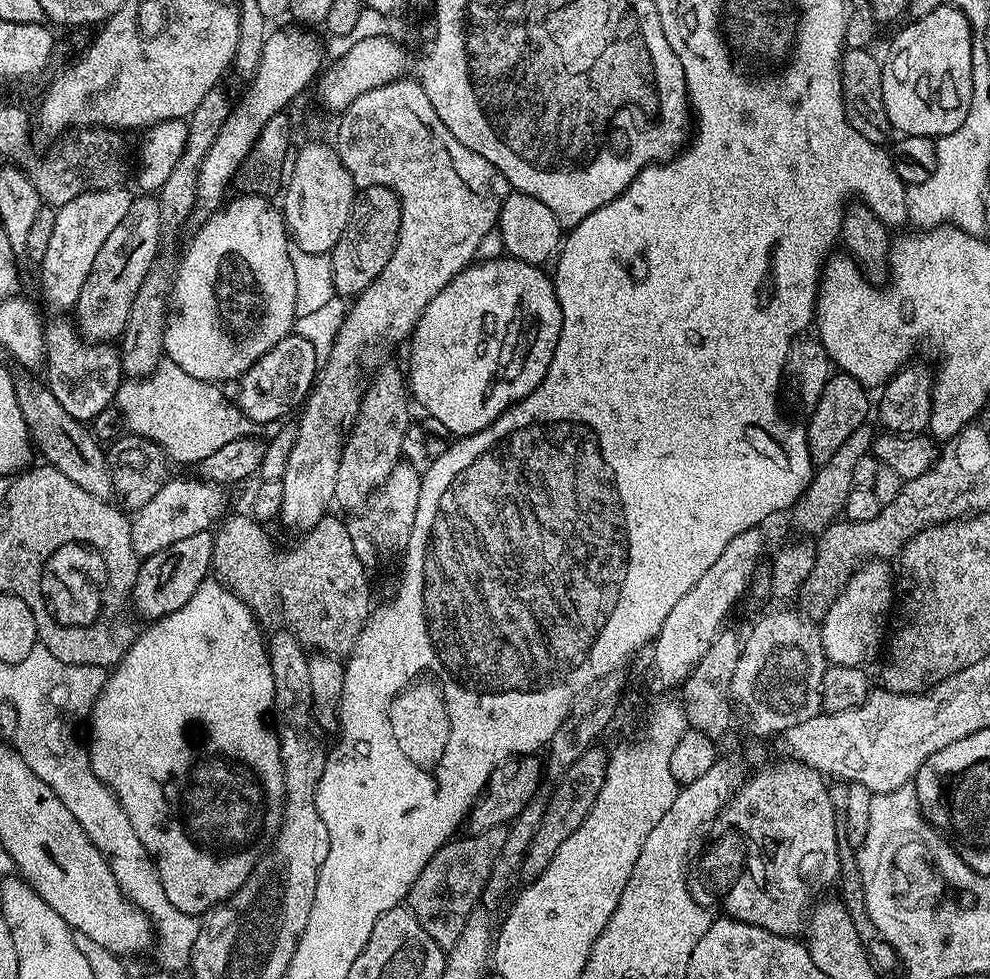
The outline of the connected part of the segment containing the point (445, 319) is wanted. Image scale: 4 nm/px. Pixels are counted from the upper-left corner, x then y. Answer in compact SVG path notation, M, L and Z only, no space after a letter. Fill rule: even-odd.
M500 254L497 260L482 260L469 264L432 299L430 306L426 306L422 318L417 322L416 328L410 337L412 349L408 352L406 383L410 389L411 399L415 403L417 400L446 431L453 432L451 435L456 438L478 434L482 430L486 430L486 426L490 426L496 421L505 410L511 408L519 400L525 400L535 388L539 388L550 370L550 362L554 358L554 350L558 346L558 338L564 325L553 277L549 273L547 276L543 272L545 269L541 265L515 260L507 254Z

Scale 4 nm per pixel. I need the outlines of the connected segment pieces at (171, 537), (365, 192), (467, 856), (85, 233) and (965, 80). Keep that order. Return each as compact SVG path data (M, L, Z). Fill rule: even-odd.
M192 476L165 481L158 494L154 494L146 506L135 509L131 517L132 545L136 555L147 558L158 554L158 550L166 550L166 546L174 546L174 542L182 542L182 538L209 531L225 515L224 492L223 487Z
M370 186L357 191L356 201L350 210L350 222L346 222L346 230L342 230L342 238L332 248L332 286L331 291L343 298L360 296L374 281L382 270L386 270L386 262L394 254L400 237L400 200L396 193L386 186Z
M502 827L461 835L443 844L434 858L426 862L422 874L418 874L407 894L406 904L414 918L418 918L422 930L426 930L426 934L430 934L430 938L434 938L440 948L447 950L454 946L454 942L458 942L458 934L462 934L462 926L466 926L470 910L474 910L486 886L498 854L502 854L507 833L508 828Z
M117 186L83 192L56 209L54 230L50 233L46 254L38 262L40 284L44 287L44 296L50 307L75 309L78 294L90 274L90 266L94 266L94 258L98 258L98 250L102 250L102 242L110 238L118 222L126 218L126 210L130 210L134 196L126 189Z
M943 2L925 16L915 17L892 40L892 49L888 52L888 61L882 67L882 98L884 109L890 118L893 129L906 136L930 136L939 138L946 134L954 134L958 126L966 118L966 110L970 110L970 66L972 65L972 37L964 16L951 2Z

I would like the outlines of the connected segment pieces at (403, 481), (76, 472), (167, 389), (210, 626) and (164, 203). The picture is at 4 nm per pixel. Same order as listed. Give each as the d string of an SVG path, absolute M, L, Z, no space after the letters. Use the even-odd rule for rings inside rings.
M409 463L397 464L390 478L386 478L386 482L376 489L370 507L347 521L350 542L354 542L354 554L358 554L358 562L362 562L365 570L380 568L395 557L397 559L403 545L408 544L418 508L420 477L421 473Z
M20 380L16 386L18 406L22 410L22 418L26 418L29 437L40 452L43 459L53 468L62 470L74 486L82 486L86 494L94 494L94 498L111 501L114 493L112 490L112 469L108 466L105 449L87 432L85 425L76 420L62 406L58 406L58 398L46 386L35 388L28 380Z
M164 358L150 375L121 381L114 404L120 408L129 433L155 441L173 463L195 466L227 443L251 435L256 428L219 388L211 381L194 378Z
M219 579L205 580L202 586L198 586L194 598L190 598L190 602L182 606L182 610L169 616L161 616L159 620L149 623L145 632L143 629L137 635L127 654L111 669L90 717L92 740L90 736L88 757L94 774L98 774L101 782L112 789L112 793L120 800L122 810L126 810L126 818L130 818L134 834L138 834L142 846L146 846L146 850L156 862L162 890L166 890L166 898L170 898L170 902L174 902L178 910L195 917L209 912L224 900L229 900L248 881L254 860L244 852L236 852L236 848L250 847L256 840L256 828L266 827L268 819L271 816L272 819L279 817L284 809L284 767L276 734L270 723L274 674L270 670L266 636L260 633L256 623L258 620L252 609L220 583Z
M217 86L202 98L198 110L194 110L191 116L187 117L188 137L185 142L185 149L170 178L166 179L165 184L158 191L160 202L160 222L161 225L180 224L193 211L196 203L196 183L198 182L198 170L202 166L202 158L206 158L206 150L214 146L214 138L218 138L218 130L222 130L222 122L226 122L229 112L232 111L234 104L223 92L223 87Z

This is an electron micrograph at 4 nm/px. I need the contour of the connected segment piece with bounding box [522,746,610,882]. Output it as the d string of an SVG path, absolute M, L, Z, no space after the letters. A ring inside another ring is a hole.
M594 746L570 766L564 777L555 785L552 796L547 797L548 805L544 820L538 826L534 834L534 842L530 842L530 850L524 859L522 876L525 881L531 882L536 880L550 866L554 854L558 854L558 846L586 822L586 814L594 810L594 802L598 802L598 794L602 791L602 784L606 782L606 770L608 769L609 753L603 752L600 746Z

